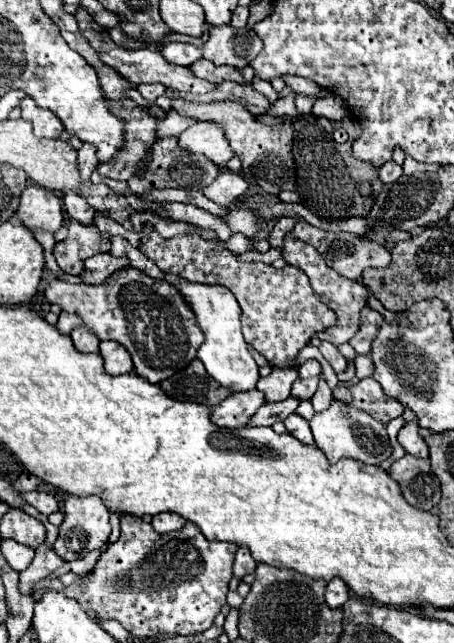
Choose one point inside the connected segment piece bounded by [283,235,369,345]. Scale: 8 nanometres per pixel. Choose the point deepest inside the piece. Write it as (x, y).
(346, 297)

